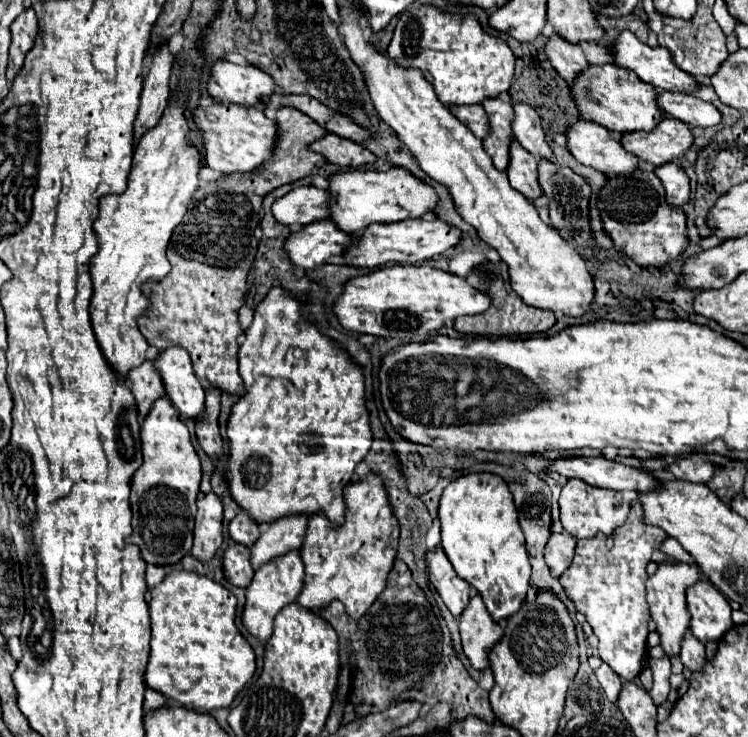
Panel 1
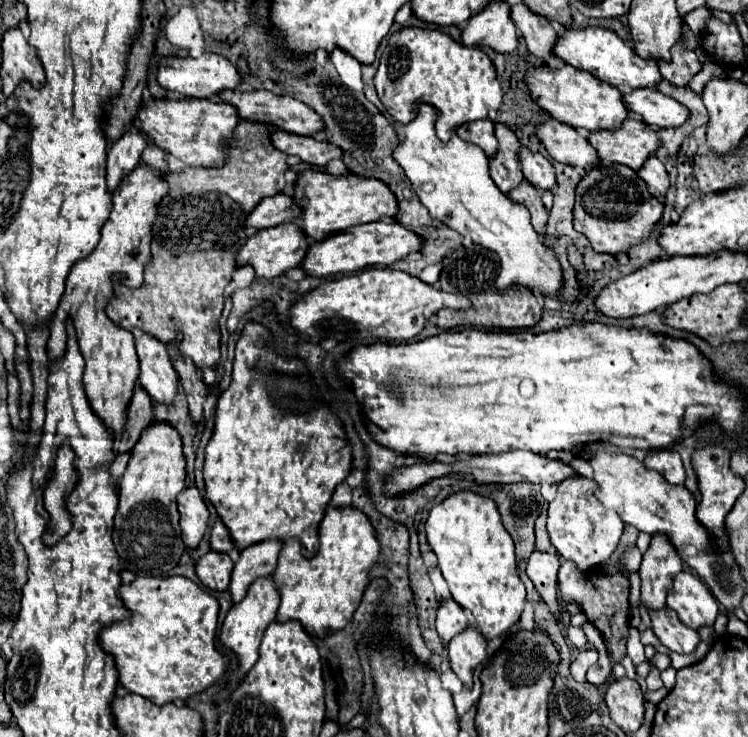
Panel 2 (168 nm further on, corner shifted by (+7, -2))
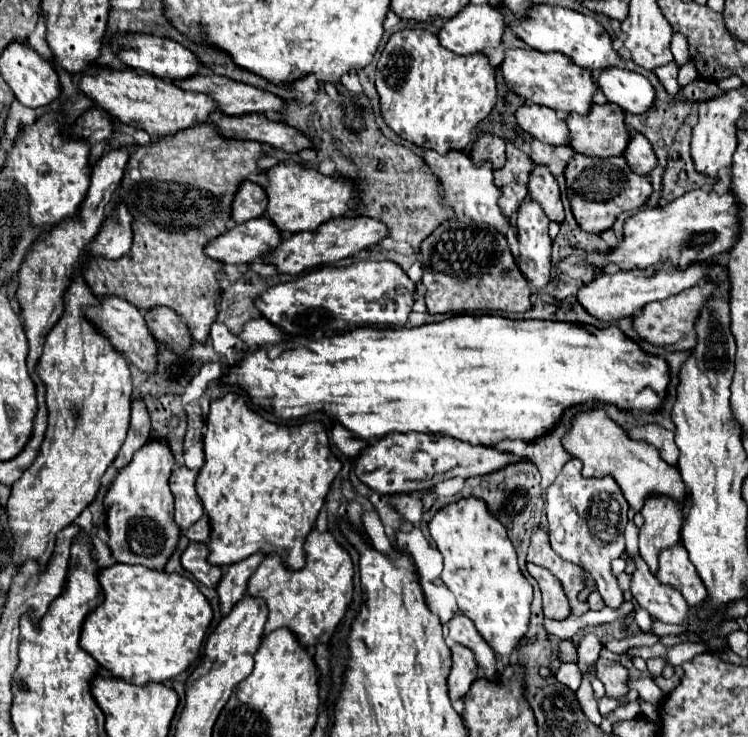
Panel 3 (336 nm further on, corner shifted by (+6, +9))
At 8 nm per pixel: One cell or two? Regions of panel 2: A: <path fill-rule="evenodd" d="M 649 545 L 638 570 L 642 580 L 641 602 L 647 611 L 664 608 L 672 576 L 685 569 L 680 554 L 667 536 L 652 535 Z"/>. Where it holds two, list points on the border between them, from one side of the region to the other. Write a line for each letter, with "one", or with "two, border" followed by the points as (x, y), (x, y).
A: one

